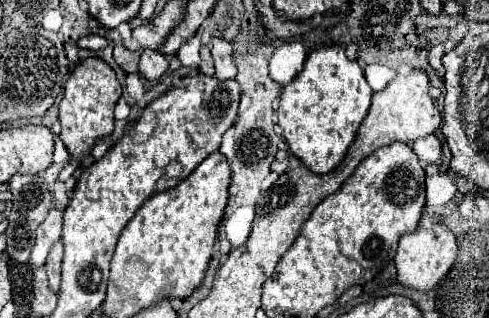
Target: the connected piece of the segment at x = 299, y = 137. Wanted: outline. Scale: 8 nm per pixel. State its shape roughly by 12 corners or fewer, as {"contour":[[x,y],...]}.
{"contour":[[331,46],[281,90],[279,126],[315,174],[347,154],[371,106]]}

